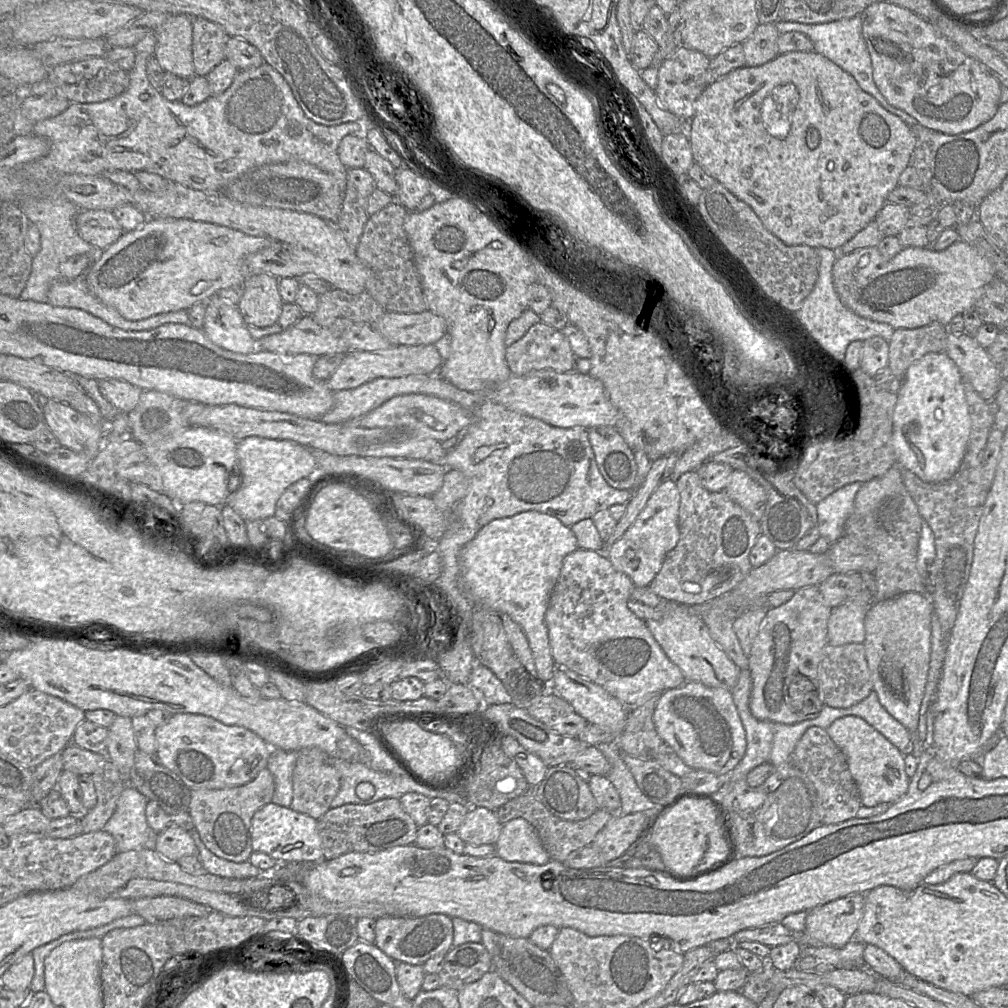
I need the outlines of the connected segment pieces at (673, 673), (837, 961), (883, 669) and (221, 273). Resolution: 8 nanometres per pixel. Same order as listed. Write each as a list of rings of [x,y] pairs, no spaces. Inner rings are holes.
[[[577,549],[568,554],[546,611],[546,624],[552,657],[557,666],[566,667],[584,679],[598,684],[627,708],[665,690],[686,682],[682,671],[667,657],[654,639],[644,620],[629,608],[628,599],[635,585],[617,571],[603,551]]]
[[[850,940],[842,947],[804,946],[799,959],[812,956],[818,961],[828,962],[836,968],[864,968],[863,953],[866,945],[858,940]]]
[[[906,592],[891,599],[874,601],[864,620],[863,645],[873,690],[887,712],[913,734],[918,729],[930,666],[931,614],[930,596]]]
[[[148,218],[147,221],[135,230],[123,233],[120,238],[105,250],[99,252],[97,258],[93,260],[90,268],[86,272],[86,279],[89,290],[103,303],[114,307],[124,318],[132,321],[143,320],[157,314],[173,312],[178,310],[188,310],[198,302],[206,302],[212,296],[217,295],[221,289],[244,283],[248,273],[245,268],[245,258],[260,249],[270,246],[270,240],[264,237],[247,235],[239,230],[213,223],[195,221],[184,218]]]

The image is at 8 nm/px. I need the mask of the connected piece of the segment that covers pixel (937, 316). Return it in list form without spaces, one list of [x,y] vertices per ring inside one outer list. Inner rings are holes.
[[[957,240],[942,251],[936,251],[930,246],[903,247],[900,252],[891,259],[886,259],[879,252],[877,247],[862,248],[848,254],[839,254],[832,267],[832,277],[835,291],[841,302],[857,315],[877,322],[887,323],[894,329],[914,329],[933,323],[939,323],[946,327],[955,316],[962,315],[964,312],[974,309],[976,301],[984,294],[986,286],[996,277],[996,274],[990,261],[977,248],[962,240]]]

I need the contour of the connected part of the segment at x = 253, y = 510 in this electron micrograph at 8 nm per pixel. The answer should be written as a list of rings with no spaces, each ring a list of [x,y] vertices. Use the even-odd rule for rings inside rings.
[[[250,436],[237,442],[238,476],[229,480],[229,499],[226,505],[232,507],[242,519],[262,520],[275,515],[276,504],[283,492],[303,478],[311,478],[317,473],[317,453],[313,450],[287,440],[274,440]]]

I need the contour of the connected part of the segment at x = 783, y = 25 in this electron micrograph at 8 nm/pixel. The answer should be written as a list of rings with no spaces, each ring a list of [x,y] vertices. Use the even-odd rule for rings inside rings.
[[[860,15],[840,19],[834,22],[814,24],[803,24],[799,22],[779,20],[775,23],[775,27],[779,34],[787,32],[801,32],[808,36],[813,43],[813,51],[822,54],[845,72],[850,74],[856,80],[861,89],[872,95],[885,110],[897,115],[909,127],[918,124],[918,121],[911,115],[890,105],[874,83],[871,57],[862,36],[862,23]]]

